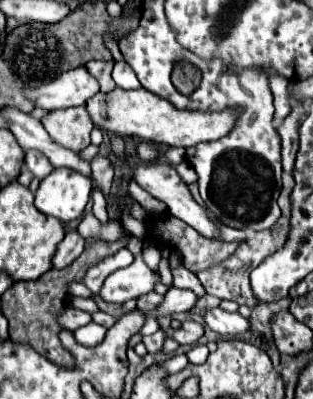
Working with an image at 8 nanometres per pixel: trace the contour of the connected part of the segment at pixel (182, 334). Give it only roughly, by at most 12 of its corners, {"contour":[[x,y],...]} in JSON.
{"contour":[[185,321],[177,331],[169,327],[167,337],[181,345],[195,345],[205,329],[197,321]]}

